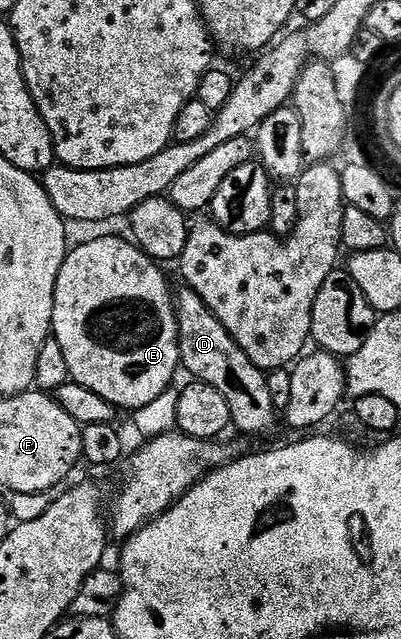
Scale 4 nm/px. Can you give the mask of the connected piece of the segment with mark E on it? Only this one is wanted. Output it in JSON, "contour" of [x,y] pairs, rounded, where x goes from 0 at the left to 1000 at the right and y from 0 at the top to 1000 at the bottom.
{"contour":[[[234,372],[227,379],[204,379],[195,387],[167,396],[160,413],[150,419],[150,432],[140,438],[135,452],[135,480],[130,482],[130,527],[150,538],[160,551],[160,563],[170,568],[170,582],[182,598],[219,607],[219,613],[239,613],[239,620],[254,620],[297,643],[332,645],[359,638],[359,632],[379,632],[389,620],[426,609],[434,584],[446,584],[444,565],[444,502],[434,493],[436,462],[424,460],[424,448],[404,430],[406,418],[374,404],[332,377],[304,372]]]}

